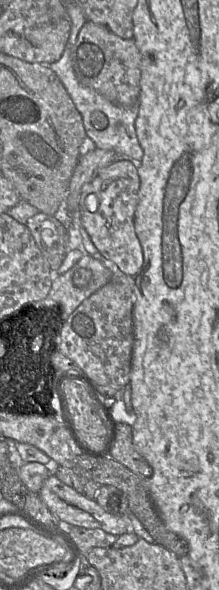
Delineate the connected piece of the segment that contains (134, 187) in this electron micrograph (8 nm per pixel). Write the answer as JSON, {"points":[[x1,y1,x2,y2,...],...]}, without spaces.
{"points":[[115,160,84,187,79,201,81,223,93,244,127,275,137,274,143,265,143,250,134,227,139,189,140,178,135,165,128,160]]}

